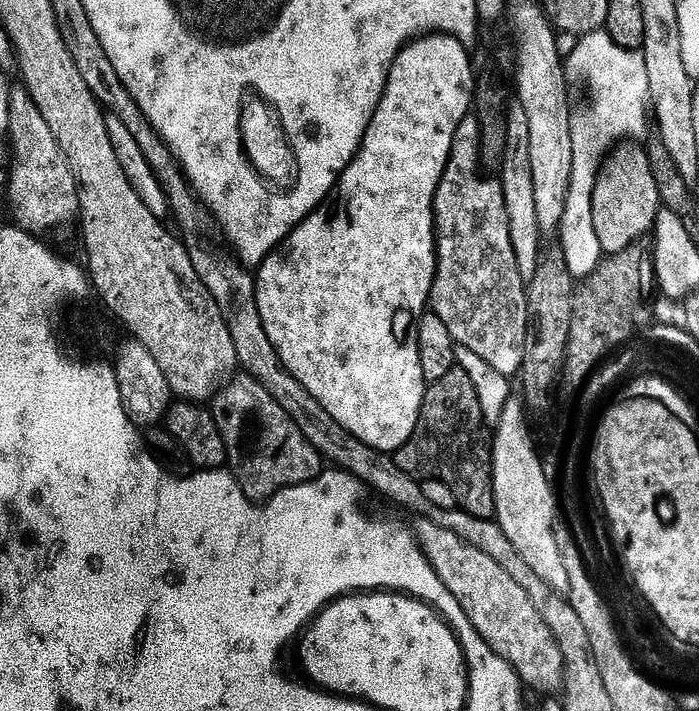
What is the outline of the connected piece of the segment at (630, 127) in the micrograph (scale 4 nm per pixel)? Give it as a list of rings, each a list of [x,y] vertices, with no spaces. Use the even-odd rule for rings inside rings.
[[[606,32],[583,34],[577,42],[579,43],[570,54],[567,53],[564,60],[569,85],[586,86],[597,110],[602,113],[611,132],[620,136],[618,138],[645,141],[652,110],[652,91],[644,57],[632,52],[604,54],[604,50],[612,50],[614,46]]]

